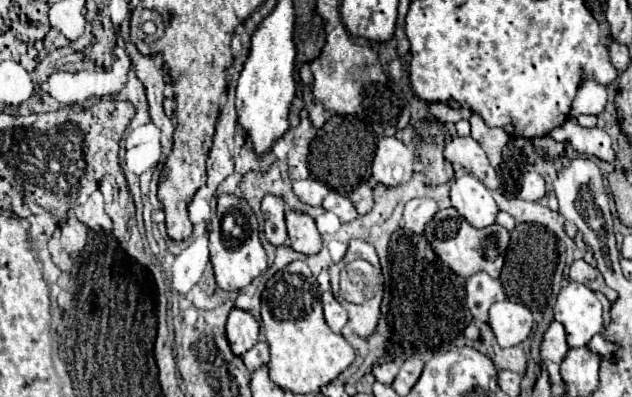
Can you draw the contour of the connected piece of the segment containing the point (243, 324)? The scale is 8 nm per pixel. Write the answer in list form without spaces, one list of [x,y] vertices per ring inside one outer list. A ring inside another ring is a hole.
[[[232,308],[226,322],[226,338],[236,356],[242,356],[258,342],[258,332],[260,332],[260,324],[250,312]]]

